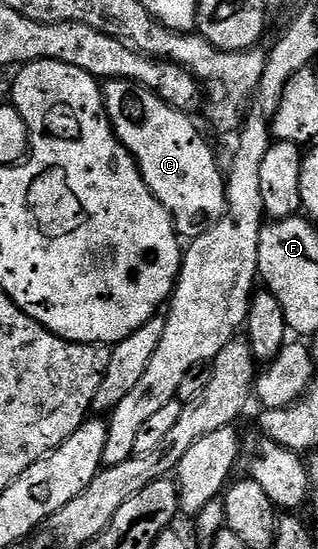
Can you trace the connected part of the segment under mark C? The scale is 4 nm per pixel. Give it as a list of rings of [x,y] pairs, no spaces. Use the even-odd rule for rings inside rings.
[[[106,81],[103,97],[114,134],[136,160],[151,193],[167,208],[178,235],[192,240],[210,230],[225,211],[226,175],[217,167],[208,140],[197,131],[190,115],[167,105],[157,93],[137,82]]]

